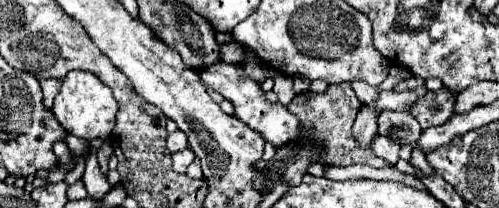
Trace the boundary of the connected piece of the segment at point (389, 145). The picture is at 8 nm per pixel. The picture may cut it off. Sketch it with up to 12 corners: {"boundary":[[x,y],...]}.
{"boundary":[[374,135],[370,149],[396,165],[400,145],[386,135]]}

